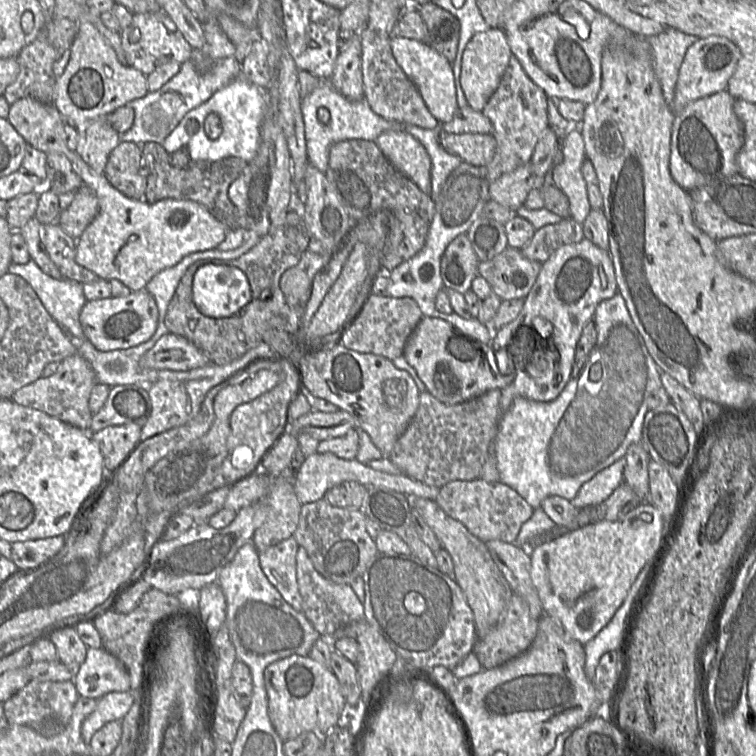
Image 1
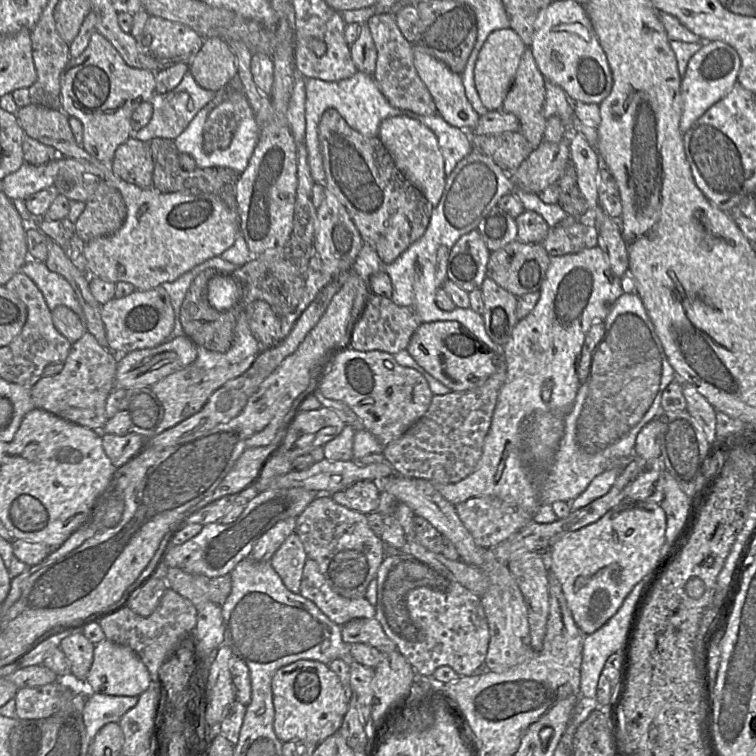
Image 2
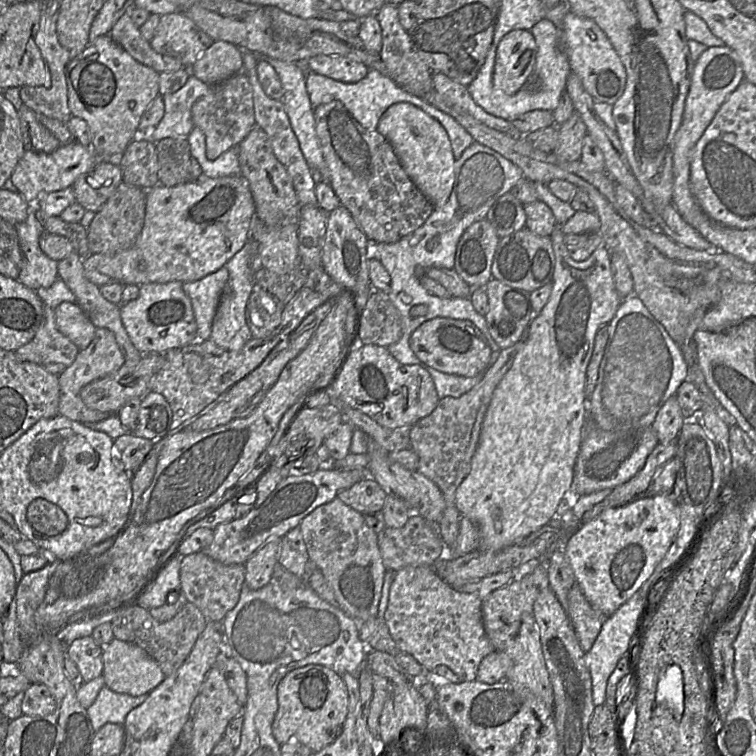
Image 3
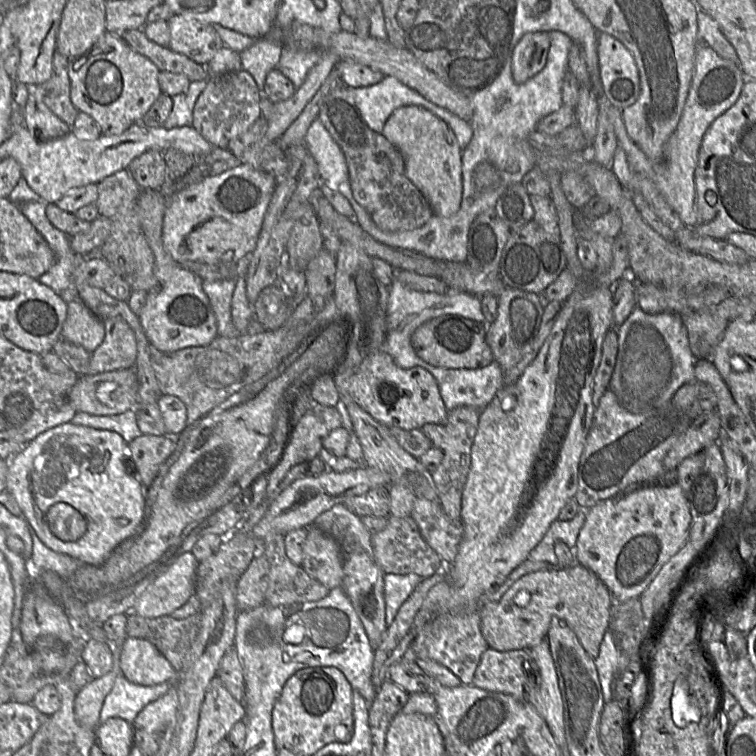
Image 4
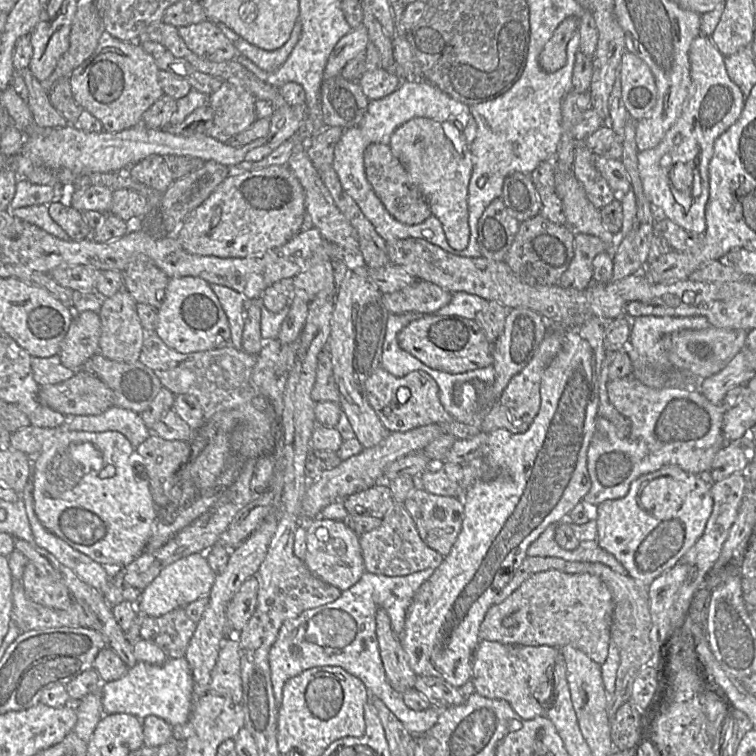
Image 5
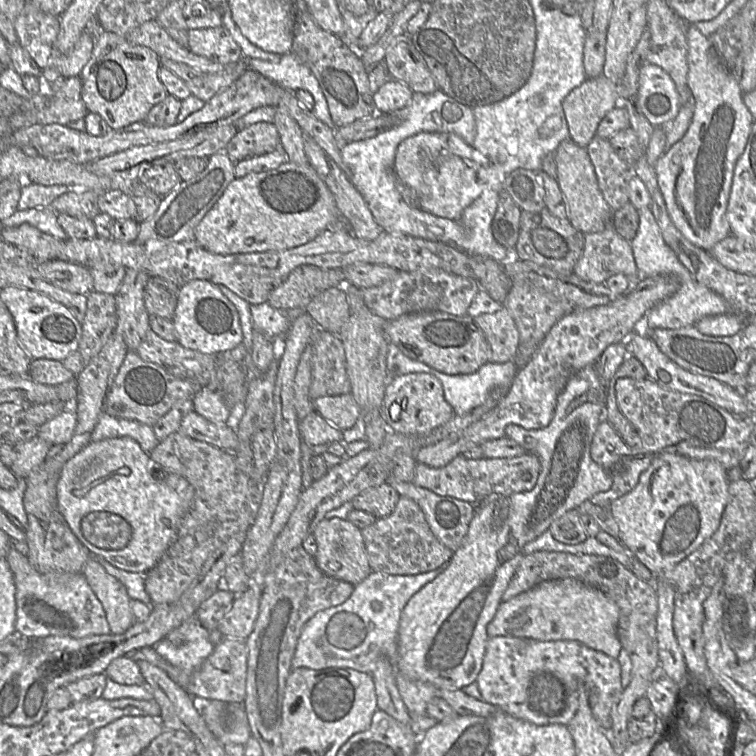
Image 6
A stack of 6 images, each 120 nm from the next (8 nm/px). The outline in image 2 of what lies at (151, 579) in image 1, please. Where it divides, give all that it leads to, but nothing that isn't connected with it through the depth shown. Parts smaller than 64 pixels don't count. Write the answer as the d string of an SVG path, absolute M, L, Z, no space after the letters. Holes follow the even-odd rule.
M303 488L265 490L251 498L242 514L230 524L209 523L201 532L182 545L168 548L162 558L167 568L179 568L191 574L210 578L229 574L243 559L250 557L256 541L277 522L298 517L316 498L313 490Z

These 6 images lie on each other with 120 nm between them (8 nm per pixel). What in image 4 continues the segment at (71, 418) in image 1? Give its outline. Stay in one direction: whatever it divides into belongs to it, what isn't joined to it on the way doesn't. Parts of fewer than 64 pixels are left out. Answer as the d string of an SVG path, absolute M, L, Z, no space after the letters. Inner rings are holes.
M121 317L103 320L104 338L90 353L87 375L134 368L137 357L133 330Z

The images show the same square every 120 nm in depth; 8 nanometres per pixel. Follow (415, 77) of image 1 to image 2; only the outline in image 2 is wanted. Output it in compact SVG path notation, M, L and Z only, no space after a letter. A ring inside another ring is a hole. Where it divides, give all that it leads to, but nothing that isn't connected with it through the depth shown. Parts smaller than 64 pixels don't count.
M416 46L413 54L417 73L431 93L438 114L448 124L473 133L480 115L466 97L460 74Z

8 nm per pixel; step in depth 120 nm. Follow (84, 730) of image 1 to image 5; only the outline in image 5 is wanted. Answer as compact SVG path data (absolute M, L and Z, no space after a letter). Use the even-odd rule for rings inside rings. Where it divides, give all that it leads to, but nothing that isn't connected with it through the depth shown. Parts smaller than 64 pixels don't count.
M185 657L168 658L163 665L152 665L145 662L137 662L134 667L118 680L102 683L101 686L103 715L126 713L143 720L149 715L155 715L164 719L171 726L185 725L193 709L193 677Z

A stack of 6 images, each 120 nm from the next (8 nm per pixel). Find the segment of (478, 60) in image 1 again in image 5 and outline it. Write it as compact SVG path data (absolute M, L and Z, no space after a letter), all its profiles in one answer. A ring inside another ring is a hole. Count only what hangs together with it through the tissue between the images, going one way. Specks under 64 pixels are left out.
M574 16L561 22L539 54L538 62L542 70L548 73L554 72L565 64L566 46L577 32L578 26L579 18Z

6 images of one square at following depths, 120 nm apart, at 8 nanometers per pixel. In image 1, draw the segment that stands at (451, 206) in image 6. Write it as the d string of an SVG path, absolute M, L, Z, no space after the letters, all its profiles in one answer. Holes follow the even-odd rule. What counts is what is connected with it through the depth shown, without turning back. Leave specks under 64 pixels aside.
M386 131L379 135L376 144L400 173L430 196L431 159L417 139L402 131Z

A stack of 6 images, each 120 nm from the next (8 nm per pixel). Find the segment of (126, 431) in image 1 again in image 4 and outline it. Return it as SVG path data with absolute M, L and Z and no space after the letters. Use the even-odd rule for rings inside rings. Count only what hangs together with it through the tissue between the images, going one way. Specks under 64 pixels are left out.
M142 434L128 443L128 464L131 461L134 463L134 468L131 466L132 474L136 473L136 477L140 480L145 488L148 488L156 478L162 464L171 456L176 449L175 436L155 436Z

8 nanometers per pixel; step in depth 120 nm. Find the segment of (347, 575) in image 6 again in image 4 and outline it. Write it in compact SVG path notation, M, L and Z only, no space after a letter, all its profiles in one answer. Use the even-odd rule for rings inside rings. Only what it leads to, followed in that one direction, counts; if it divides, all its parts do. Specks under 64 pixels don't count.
M307 527L303 543L302 568L328 589L340 587L343 580L343 557L339 544L317 527Z

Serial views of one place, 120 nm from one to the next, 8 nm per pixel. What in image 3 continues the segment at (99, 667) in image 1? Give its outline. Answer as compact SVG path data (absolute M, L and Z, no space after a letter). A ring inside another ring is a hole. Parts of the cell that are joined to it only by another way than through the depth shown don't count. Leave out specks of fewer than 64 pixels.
M114 638L102 647L105 686L114 692L139 696L150 693L164 679L158 663L139 646Z

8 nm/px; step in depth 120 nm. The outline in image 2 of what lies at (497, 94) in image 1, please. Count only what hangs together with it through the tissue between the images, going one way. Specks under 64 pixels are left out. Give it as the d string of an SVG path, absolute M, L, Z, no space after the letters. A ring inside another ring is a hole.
M527 48L500 110L517 117L518 132L533 149L543 142L546 126L546 119L542 114L545 93L545 78L537 67L531 50Z

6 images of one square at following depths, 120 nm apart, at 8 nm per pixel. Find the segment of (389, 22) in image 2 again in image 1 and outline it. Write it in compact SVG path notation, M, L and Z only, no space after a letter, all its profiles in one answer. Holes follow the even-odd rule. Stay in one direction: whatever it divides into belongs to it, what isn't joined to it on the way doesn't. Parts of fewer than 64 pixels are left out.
M366 26L358 33L362 46L363 97L371 109L387 120L409 123L425 129L439 128L438 120L430 113L418 88L396 62L391 50L390 36L380 36Z

